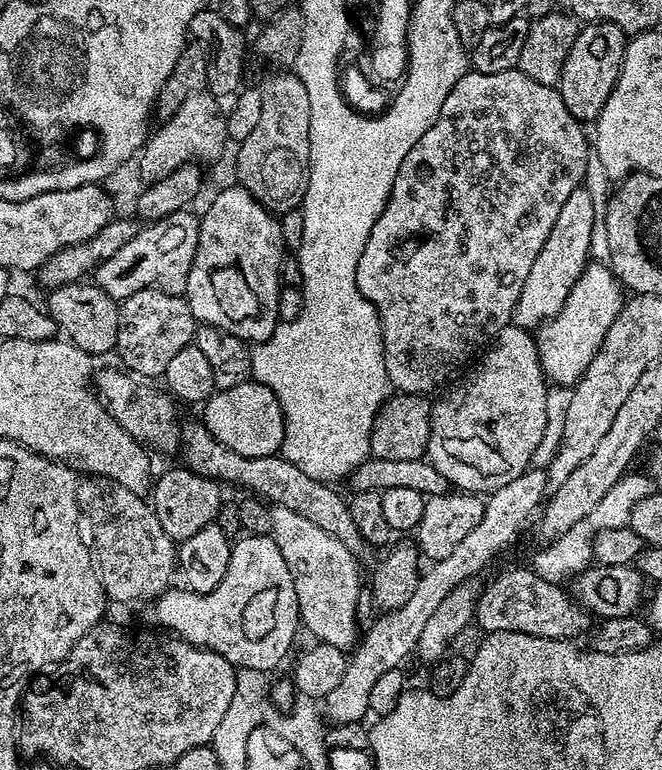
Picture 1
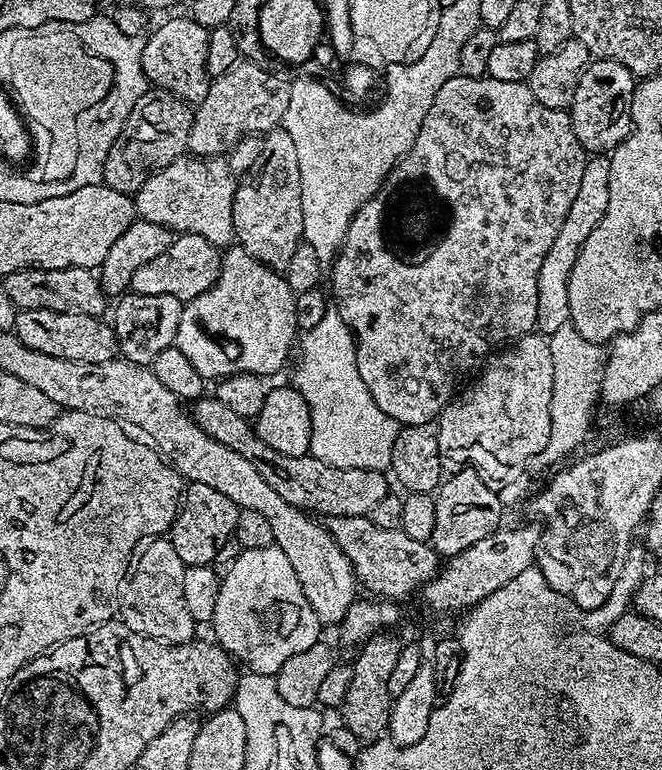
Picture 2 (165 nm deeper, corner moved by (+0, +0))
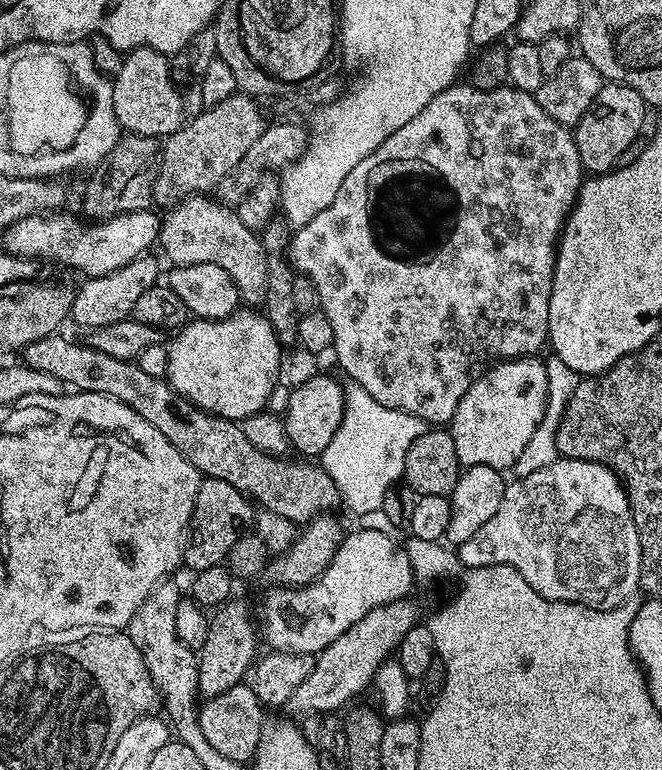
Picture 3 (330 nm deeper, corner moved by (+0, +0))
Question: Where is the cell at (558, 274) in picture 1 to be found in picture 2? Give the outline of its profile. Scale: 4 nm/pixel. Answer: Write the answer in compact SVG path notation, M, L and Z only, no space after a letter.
M605 153L591 155L583 166L581 185L574 202L567 210L566 219L558 232L554 243L546 252L542 262L542 269L538 276L538 318L537 329L543 335L552 335L564 328L570 321L569 314L569 278L570 270L581 252L582 246L590 236L590 231L596 228L596 224L602 220L602 216L609 206L610 196L610 160Z

